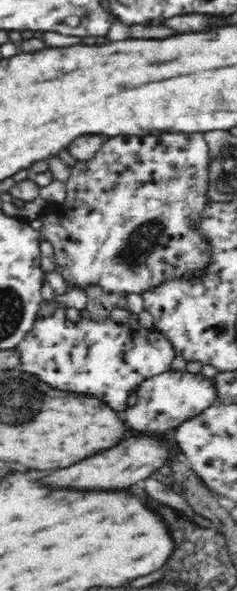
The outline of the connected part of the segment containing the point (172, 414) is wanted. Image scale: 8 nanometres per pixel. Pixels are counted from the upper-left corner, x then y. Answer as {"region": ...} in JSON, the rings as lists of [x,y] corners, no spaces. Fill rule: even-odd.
{"region":[[[170,370],[143,380],[136,390],[137,400],[135,405],[127,407],[126,422],[132,428],[131,432],[142,435],[162,435],[172,432],[173,429],[188,420],[190,416],[202,412],[204,408],[218,403],[216,387],[208,377],[200,373],[189,371]]]}

